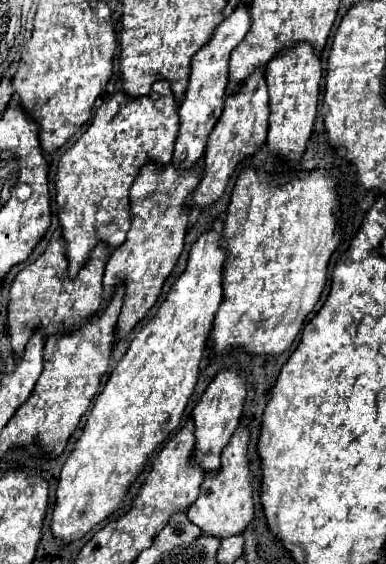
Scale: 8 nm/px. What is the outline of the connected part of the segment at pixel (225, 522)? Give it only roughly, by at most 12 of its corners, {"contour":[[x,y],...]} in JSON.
{"contour":[[248,428],[186,512],[204,536],[242,534],[254,518]]}

